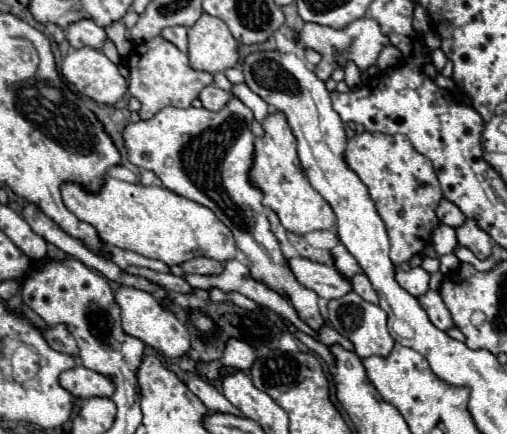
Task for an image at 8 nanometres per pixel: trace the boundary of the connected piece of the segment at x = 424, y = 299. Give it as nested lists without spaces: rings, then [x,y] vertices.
[[[428,291],[426,295],[422,295],[418,299],[420,299],[420,305],[424,307],[424,311],[428,313],[430,321],[438,329],[446,331],[446,329],[452,329],[454,327],[454,321],[450,317],[450,311],[446,309],[446,305],[444,305],[444,301],[442,301],[442,297],[440,297],[438,291]]]

